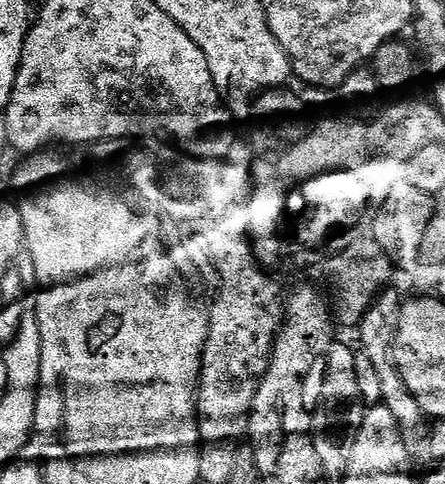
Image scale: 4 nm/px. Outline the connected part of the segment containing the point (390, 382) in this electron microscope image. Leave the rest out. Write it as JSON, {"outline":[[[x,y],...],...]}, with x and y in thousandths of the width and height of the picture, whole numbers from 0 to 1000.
{"outline":[[[845,618],[838,622],[834,638],[809,663],[804,688],[809,688],[809,713],[818,719],[811,723],[816,736],[827,738],[831,750],[840,750],[840,767],[849,767],[849,791],[858,791],[858,808],[854,810],[858,835],[876,849],[876,857],[885,857],[885,866],[899,878],[901,895],[924,899],[924,895],[939,893],[944,884],[948,884],[946,888],[955,884],[957,855],[939,833],[939,824],[930,824],[930,816],[921,816],[921,808],[903,791],[903,779],[881,742],[890,682],[899,667],[901,624],[897,620],[858,620]]]}

